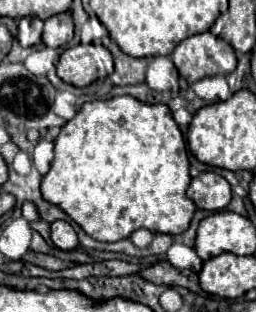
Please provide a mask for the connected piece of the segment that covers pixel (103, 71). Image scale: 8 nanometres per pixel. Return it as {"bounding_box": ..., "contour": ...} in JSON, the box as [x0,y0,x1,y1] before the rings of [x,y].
{"bounding_box":[58,45,114,87],"contour":[[[76,45],[66,49],[58,61],[58,77],[74,87],[90,83],[114,73],[114,61],[104,45]]]}

